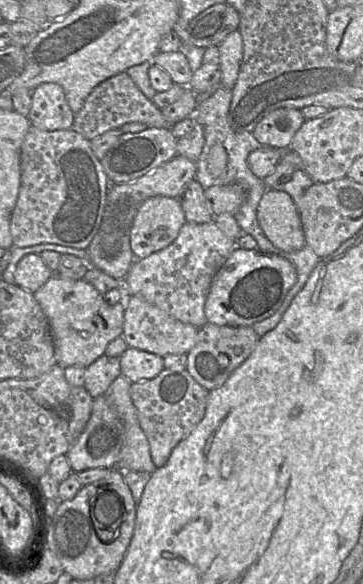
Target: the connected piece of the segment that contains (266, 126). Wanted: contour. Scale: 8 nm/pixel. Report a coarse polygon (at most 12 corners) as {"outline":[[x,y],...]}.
{"outline":[[300,109],[268,113],[252,134],[287,150],[305,120]]}

